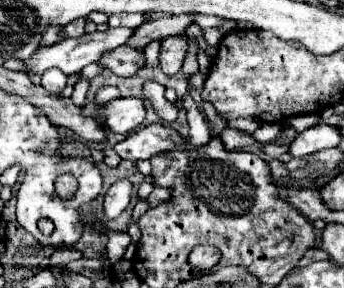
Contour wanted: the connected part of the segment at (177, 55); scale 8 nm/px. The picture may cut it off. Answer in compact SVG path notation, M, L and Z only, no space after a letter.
M165 38L161 42L161 54L159 54L159 66L167 76L173 76L183 66L183 56L187 52L187 42L181 38Z

